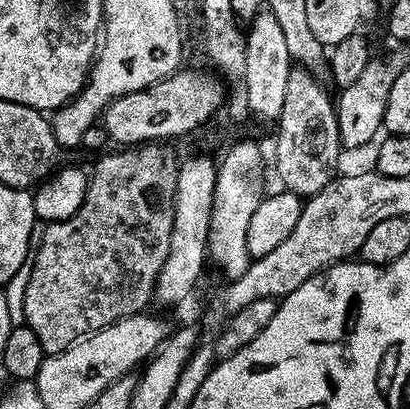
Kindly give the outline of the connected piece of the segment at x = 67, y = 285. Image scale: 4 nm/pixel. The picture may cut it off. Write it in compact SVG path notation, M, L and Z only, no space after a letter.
M155 141L153 143L144 143L141 145L130 145L125 149L114 149L118 151L114 151L111 155L103 154L98 164L94 167L94 172L91 170L88 175L88 182L86 185L86 196L84 197L84 201L80 205L80 209L76 209L76 213L72 213L72 217L68 217L67 219L58 219L55 223L49 224L45 228L43 233L42 240L40 241L38 247L33 252L32 262L29 264L31 269L31 276L28 277L28 285L27 289L24 290L24 317L25 317L25 326L28 326L32 329L32 333L36 333L36 337L40 337L40 345L45 349L47 355L55 355L56 353L60 353L64 349L68 349L72 344L77 343L79 339L92 335L94 332L99 331L100 329L104 329L108 325L112 325L116 321L120 321L124 317L128 317L129 315L137 315L139 313L145 312L147 310L146 306L151 306L153 297L154 297L154 286L156 285L156 281L160 277L160 269L164 269L164 261L168 257L168 245L172 242L172 219L174 217L174 195L176 193L176 181L178 180L178 168L180 166L180 155L177 155L176 152L170 148L170 145L167 145L162 141Z

